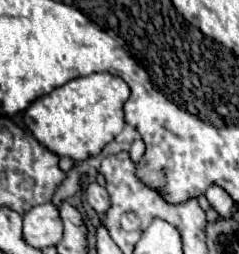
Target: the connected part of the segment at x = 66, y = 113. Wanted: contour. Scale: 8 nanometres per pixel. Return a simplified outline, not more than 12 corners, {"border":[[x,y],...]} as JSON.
{"border":[[109,73],[37,97],[23,123],[83,161],[123,129],[129,87]]}

